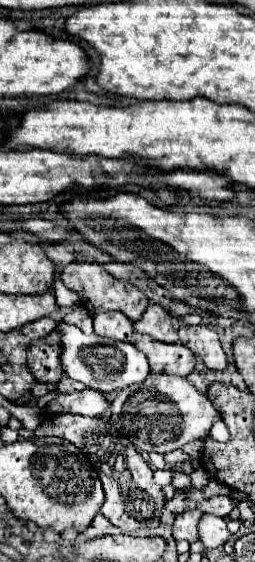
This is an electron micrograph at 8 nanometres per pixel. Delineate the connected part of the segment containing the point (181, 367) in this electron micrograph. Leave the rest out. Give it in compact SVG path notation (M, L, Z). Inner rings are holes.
M137 332L133 334L131 344L147 356L151 370L157 374L165 372L171 376L185 378L187 374L191 374L195 366L193 352L183 348L183 344L165 344L165 342L151 340L151 336L143 336Z

